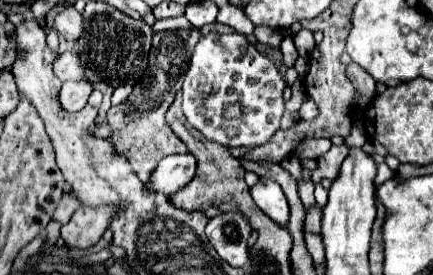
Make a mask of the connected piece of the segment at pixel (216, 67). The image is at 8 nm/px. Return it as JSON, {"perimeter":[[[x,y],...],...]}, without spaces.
{"perimeter":[[[210,32],[198,40],[192,52],[190,66],[184,76],[184,84],[182,84],[182,110],[188,122],[196,130],[200,130],[206,138],[218,144],[224,144],[230,148],[262,146],[272,138],[272,134],[280,126],[280,118],[284,112],[284,100],[282,100],[284,88],[286,84],[278,68],[274,66],[274,62],[268,56],[260,54],[246,36],[236,34],[236,32],[232,34]]]}

